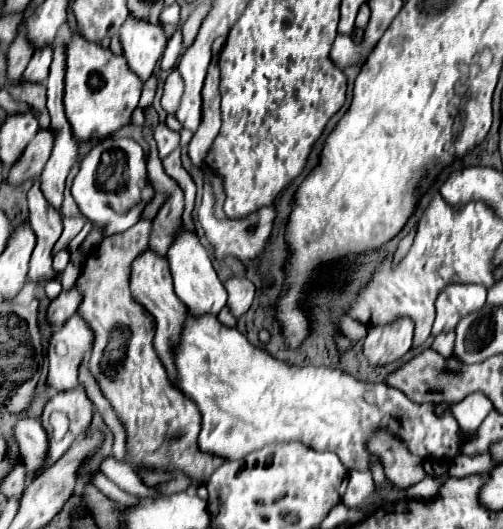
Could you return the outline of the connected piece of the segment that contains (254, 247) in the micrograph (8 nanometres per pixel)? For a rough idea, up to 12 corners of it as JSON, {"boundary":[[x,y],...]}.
{"boundary":[[205,183],[199,223],[217,259],[255,259],[269,239],[273,207],[243,219],[215,217]]}

